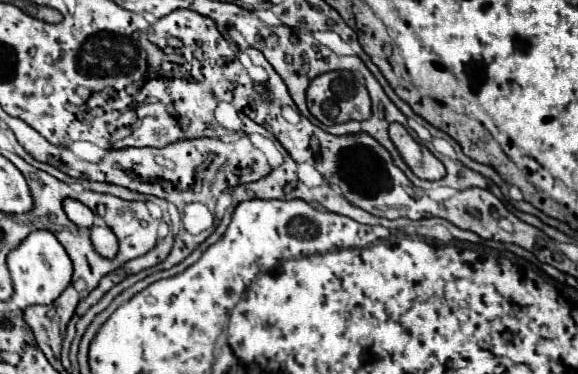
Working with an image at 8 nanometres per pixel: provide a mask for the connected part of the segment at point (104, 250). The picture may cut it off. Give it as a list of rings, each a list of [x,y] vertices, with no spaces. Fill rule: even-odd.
[[[106,225],[102,227],[92,227],[90,229],[90,239],[92,239],[92,245],[96,249],[98,255],[106,257],[106,259],[112,259],[116,257],[116,251],[118,251],[118,239],[114,235],[114,231]]]

